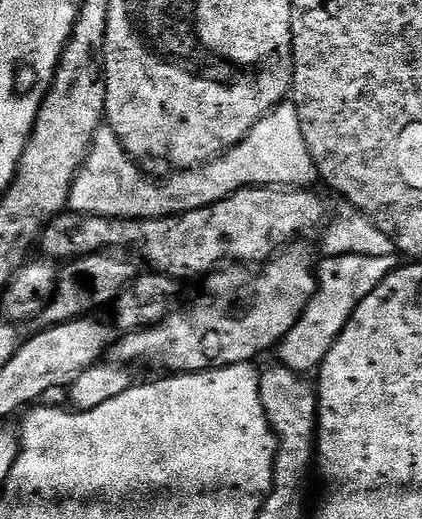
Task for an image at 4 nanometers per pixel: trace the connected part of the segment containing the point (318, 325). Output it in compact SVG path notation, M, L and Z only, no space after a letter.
M396 253L385 256L365 255L339 255L322 257L317 271L317 292L313 299L307 304L307 308L301 313L301 318L287 332L287 336L281 339L279 351L281 350L280 365L295 371L296 374L305 376L316 371L321 361L327 356L337 337L343 332L347 320L359 308L361 301L379 285L392 270L399 265L399 258Z

